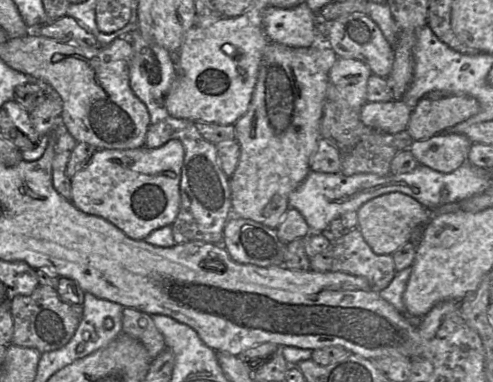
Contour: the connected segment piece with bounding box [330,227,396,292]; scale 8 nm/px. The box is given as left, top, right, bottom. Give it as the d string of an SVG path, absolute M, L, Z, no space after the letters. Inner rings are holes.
M358 227L334 240L332 250L330 271L361 276L378 292L386 288L396 274L393 256L374 253Z

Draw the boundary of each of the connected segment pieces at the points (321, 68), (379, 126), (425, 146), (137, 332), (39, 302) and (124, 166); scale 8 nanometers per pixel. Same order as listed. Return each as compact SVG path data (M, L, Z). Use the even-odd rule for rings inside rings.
M269 41L269 43L266 45L260 63L257 83L248 110L234 124L235 140L238 142L240 148L240 156L235 171L230 177L228 177L231 192L231 215L253 220L270 228L276 229L278 227L289 208L288 197L290 193L304 181L311 170L311 159L316 150L318 139L321 137L320 123L326 99L326 91L329 84L329 72L337 59L338 56L332 47L289 47L273 41Z
M403 100L366 102L359 110L361 122L368 128L388 134L406 130L413 108Z
M437 134L413 141L409 150L420 165L438 172L450 173L468 161L471 144L464 134Z
M124 307L122 333L138 340L145 347L151 359L156 358L166 349L163 335L157 329L151 316L143 311Z
M38 285L30 295L14 297L9 312L13 318L11 344L34 348L42 354L69 342L82 319L83 308L82 305L62 301L54 288Z
M172 139L159 148L99 149L89 163L71 178L72 204L80 211L101 217L134 240L170 226L180 207L180 176L184 159L181 141Z

